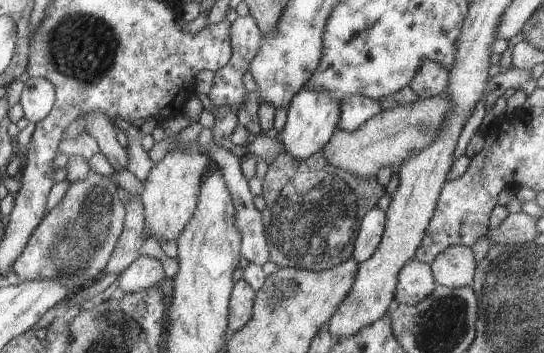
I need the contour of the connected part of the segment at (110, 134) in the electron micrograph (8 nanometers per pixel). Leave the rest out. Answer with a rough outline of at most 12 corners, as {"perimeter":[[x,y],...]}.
{"perimeter":[[105,113],[84,117],[114,171],[127,169],[129,155],[117,140],[117,126]]}

